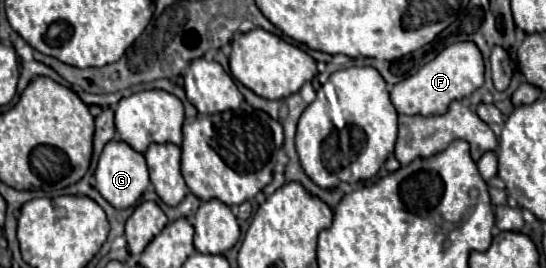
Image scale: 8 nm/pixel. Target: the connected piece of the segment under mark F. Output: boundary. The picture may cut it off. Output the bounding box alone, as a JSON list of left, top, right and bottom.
[391,42,483,114]

